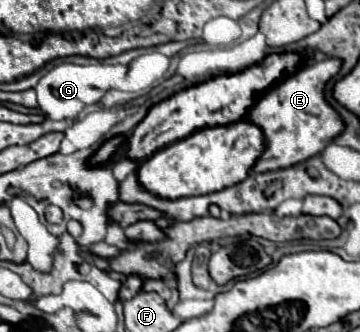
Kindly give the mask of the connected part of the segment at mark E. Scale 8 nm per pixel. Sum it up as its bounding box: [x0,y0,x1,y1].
[246,58,344,172]

